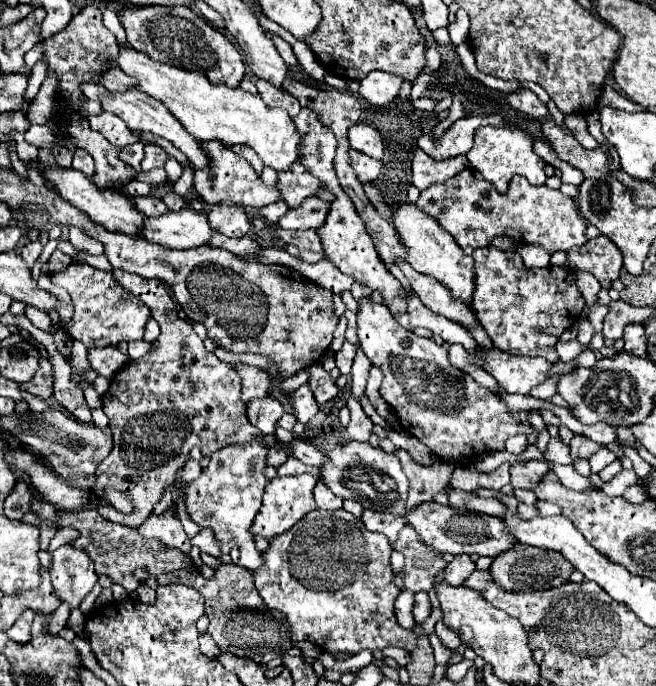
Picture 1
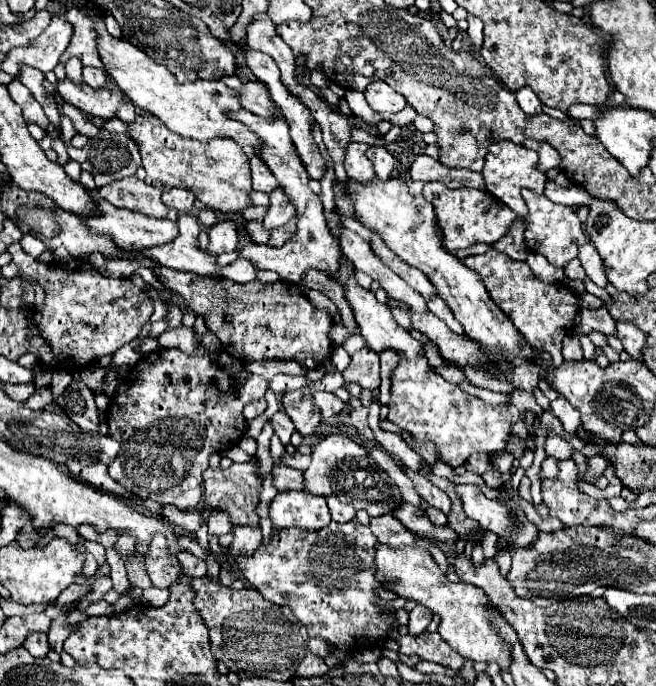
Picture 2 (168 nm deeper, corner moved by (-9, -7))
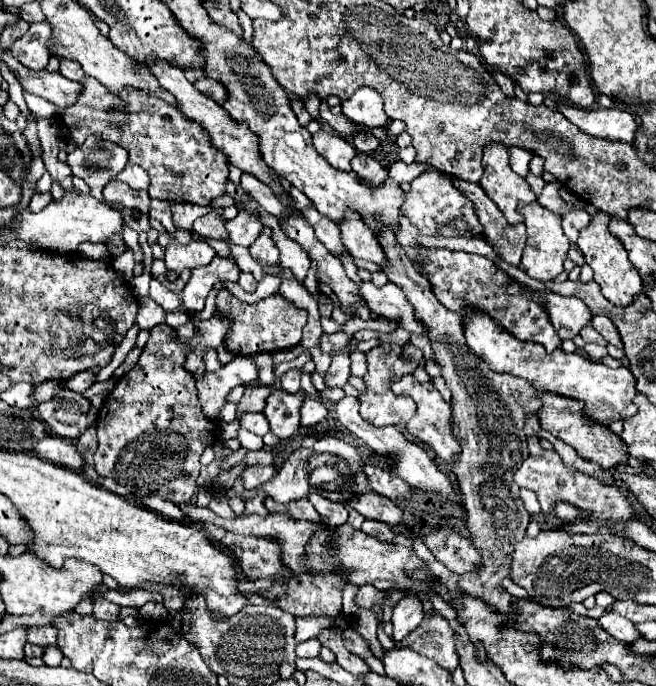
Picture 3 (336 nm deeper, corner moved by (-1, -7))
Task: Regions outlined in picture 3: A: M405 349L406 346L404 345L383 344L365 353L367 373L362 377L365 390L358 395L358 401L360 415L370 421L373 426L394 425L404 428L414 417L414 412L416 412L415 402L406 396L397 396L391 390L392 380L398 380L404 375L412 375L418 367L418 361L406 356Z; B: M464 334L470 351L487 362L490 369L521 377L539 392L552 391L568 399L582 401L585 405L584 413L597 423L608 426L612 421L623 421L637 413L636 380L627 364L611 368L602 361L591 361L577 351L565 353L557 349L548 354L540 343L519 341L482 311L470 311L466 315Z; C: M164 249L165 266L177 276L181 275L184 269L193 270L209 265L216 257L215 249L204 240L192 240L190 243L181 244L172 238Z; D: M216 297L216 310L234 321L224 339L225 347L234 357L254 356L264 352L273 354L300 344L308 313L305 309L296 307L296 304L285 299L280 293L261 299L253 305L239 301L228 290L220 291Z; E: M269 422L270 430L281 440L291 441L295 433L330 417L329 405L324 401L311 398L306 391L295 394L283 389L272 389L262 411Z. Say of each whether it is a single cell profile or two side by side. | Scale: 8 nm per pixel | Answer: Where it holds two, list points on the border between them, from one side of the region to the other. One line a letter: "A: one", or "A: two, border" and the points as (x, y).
A: one
B: one
C: one
D: one
E: two, border (306, 395), (299, 409), (299, 427), (301, 430)

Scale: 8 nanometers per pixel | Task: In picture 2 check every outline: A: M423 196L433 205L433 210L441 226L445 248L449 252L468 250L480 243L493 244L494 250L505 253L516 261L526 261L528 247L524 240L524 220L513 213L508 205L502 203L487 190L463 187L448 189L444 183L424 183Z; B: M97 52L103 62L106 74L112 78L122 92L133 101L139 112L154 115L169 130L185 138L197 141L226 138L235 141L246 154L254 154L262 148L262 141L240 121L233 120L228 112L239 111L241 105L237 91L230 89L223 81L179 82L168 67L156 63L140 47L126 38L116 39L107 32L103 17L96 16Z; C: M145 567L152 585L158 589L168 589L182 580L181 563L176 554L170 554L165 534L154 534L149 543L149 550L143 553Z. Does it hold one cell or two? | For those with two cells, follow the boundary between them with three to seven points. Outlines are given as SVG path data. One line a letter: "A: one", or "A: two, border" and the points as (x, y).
A: two, border (520, 219), (517, 219), (505, 234), (492, 243)
B: one
C: one

